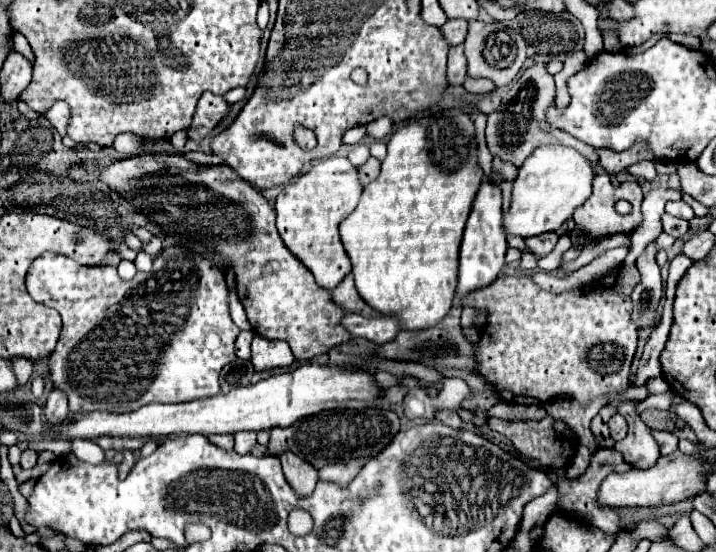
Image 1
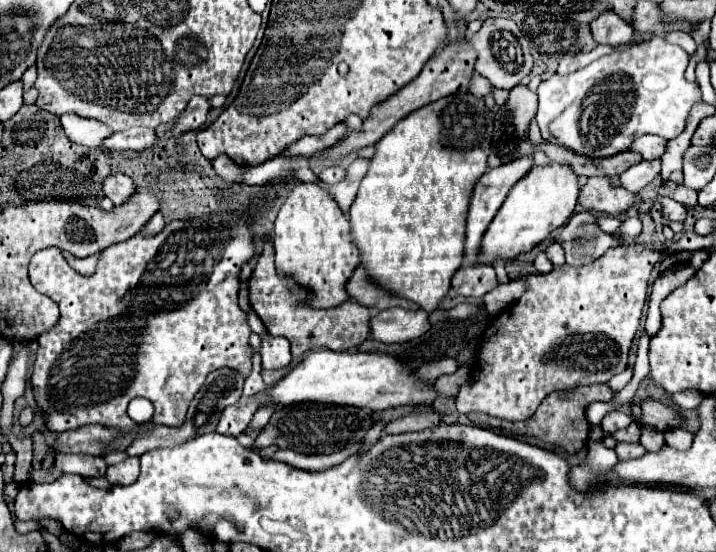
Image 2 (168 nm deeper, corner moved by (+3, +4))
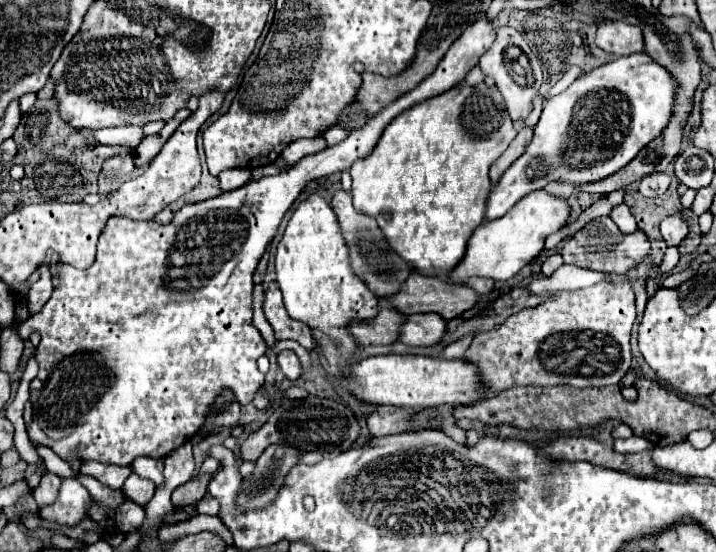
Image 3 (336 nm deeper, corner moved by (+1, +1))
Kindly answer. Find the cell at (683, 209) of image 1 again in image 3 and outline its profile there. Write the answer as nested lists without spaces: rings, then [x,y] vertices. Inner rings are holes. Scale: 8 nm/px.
[[[670,215],[660,223],[660,233],[662,233],[668,247],[678,247],[680,241],[686,239],[688,227],[678,215]]]

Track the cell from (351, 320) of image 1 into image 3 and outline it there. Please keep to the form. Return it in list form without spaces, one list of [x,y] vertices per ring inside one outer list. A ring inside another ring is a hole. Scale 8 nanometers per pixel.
[[[436,313],[410,315],[402,325],[400,341],[414,347],[436,345],[446,333],[446,321]]]

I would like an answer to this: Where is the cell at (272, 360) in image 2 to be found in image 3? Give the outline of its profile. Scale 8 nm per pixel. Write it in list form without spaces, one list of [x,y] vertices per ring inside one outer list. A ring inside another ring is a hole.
[[[282,351],[278,355],[278,365],[284,371],[284,375],[288,379],[292,379],[292,381],[296,381],[302,375],[302,365],[300,365],[300,361],[298,361],[294,351]]]

